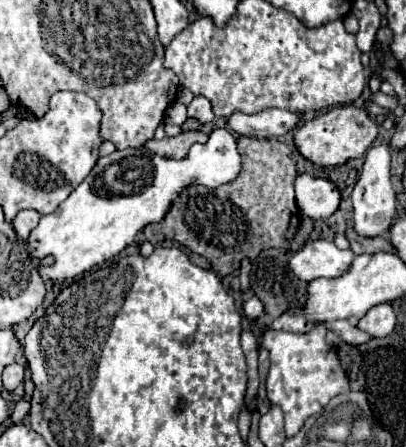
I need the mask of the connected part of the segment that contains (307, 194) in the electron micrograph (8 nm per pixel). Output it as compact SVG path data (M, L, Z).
M301 173L295 177L297 207L305 217L327 219L341 205L341 189L325 177Z

